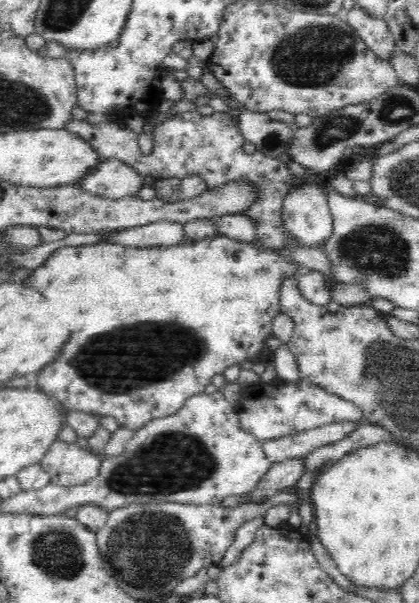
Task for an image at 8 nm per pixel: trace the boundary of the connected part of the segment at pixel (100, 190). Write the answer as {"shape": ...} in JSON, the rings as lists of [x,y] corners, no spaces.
{"shape":[[[101,158],[97,170],[79,179],[75,185],[93,195],[119,200],[137,196],[145,186],[145,177],[117,158]]]}

